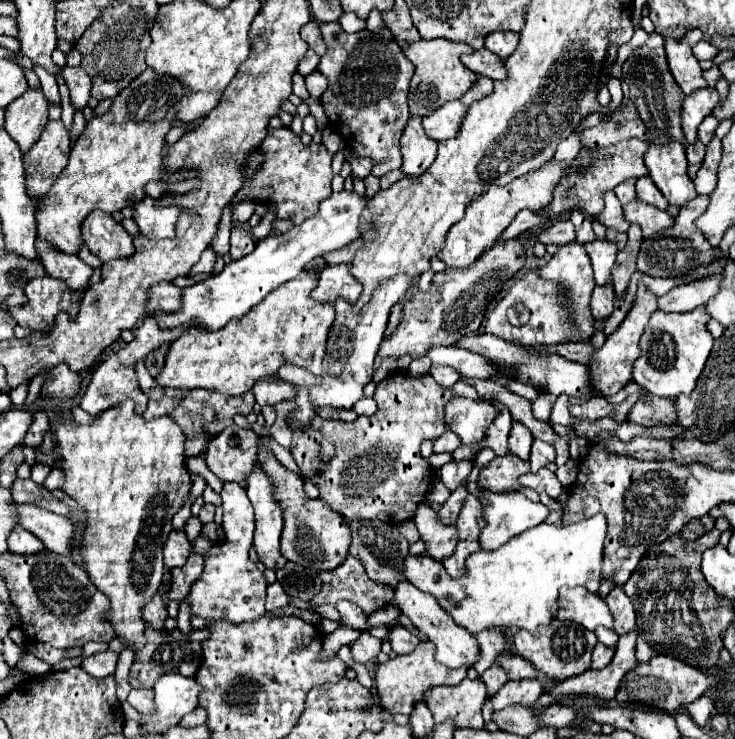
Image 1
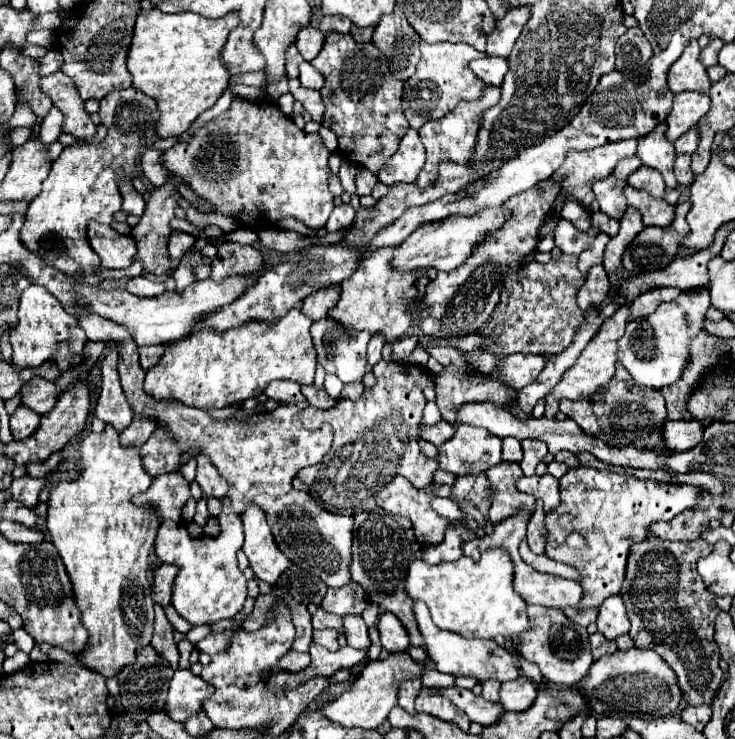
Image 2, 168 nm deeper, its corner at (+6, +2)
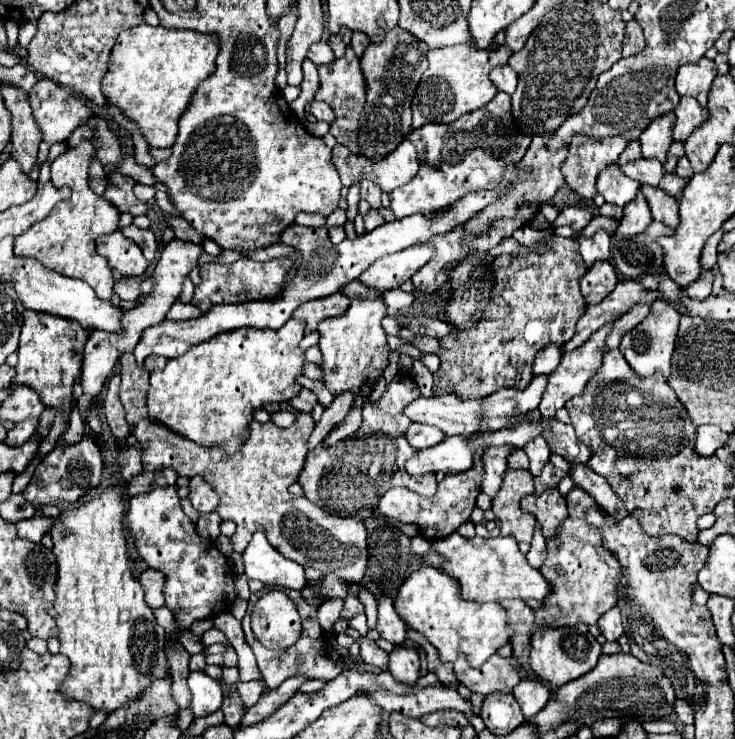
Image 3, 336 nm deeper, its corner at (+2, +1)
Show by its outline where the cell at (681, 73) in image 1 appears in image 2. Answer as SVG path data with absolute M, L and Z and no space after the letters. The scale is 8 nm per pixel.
M692 41L682 53L682 57L670 67L668 87L672 93L682 93L682 91L708 93L710 91L710 79L708 79L706 67L700 61L698 41Z

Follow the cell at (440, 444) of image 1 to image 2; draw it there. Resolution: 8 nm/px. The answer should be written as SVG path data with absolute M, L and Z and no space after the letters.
M438 421L436 425L428 427L428 425L420 425L420 437L432 445L442 445L444 441L448 441L454 435L454 425L450 425L448 421Z

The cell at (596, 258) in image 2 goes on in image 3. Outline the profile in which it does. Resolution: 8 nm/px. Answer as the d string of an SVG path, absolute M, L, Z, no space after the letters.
M600 230L592 238L580 238L580 254L590 268L598 260L608 260L610 258L610 236Z

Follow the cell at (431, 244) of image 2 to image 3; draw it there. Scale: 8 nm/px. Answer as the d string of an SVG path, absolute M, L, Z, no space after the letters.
M418 244L400 250L396 254L382 256L366 272L362 272L360 282L364 286L384 290L384 292L398 288L402 282L410 280L416 270L428 264L432 260L432 254L434 248L430 244Z

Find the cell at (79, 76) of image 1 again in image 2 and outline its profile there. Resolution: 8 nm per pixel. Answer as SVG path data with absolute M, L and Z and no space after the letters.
M54 73L40 81L42 93L46 93L52 105L64 115L62 133L70 133L76 139L84 139L96 133L96 125L84 109L84 101L78 97L74 83L64 73Z

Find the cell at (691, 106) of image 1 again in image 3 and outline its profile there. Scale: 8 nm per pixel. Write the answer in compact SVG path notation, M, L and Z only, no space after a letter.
M682 96L676 114L676 126L674 126L674 140L686 140L702 122L708 118L708 110L698 106L698 102L690 96Z

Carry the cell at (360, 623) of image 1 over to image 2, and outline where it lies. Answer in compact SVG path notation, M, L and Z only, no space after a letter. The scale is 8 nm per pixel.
M344 617L344 635L350 647L368 651L370 639L368 639L368 629L362 617Z

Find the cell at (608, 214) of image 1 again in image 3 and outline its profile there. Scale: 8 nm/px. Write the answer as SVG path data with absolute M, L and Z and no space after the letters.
M612 164L598 176L596 188L598 194L606 198L606 202L624 208L636 196L640 184L632 178L626 178L626 174L622 174L618 164Z

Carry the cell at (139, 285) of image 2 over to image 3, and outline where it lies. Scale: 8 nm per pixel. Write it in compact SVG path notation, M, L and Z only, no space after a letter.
M120 278L114 286L116 294L120 296L120 300L130 300L136 302L140 296L140 282L136 278Z

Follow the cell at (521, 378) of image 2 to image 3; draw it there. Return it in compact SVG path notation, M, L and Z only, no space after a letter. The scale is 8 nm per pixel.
M550 344L546 346L544 350L540 350L536 354L536 360L534 360L534 366L532 366L532 374L534 376L540 376L540 374L550 374L558 362L560 362L560 356L562 356L562 348Z

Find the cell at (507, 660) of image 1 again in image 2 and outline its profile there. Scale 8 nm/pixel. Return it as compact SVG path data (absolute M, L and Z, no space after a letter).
M422 601L414 603L414 613L416 613L420 633L426 641L426 651L428 651L430 659L436 663L436 669L440 673L448 673L454 677L474 677L480 683L488 681L488 679L496 679L496 681L504 683L504 681L516 679L520 675L516 657L510 651L506 651L504 647L496 645L496 641L464 639L464 637L458 637L456 633L446 633L442 629L436 629L436 625L430 621L430 613L428 613L426 605L422 605Z

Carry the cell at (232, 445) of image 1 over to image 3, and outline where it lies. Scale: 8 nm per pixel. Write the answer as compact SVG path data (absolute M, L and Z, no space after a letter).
M194 476L190 480L190 500L198 512L214 512L218 508L220 494L206 484L202 476Z

